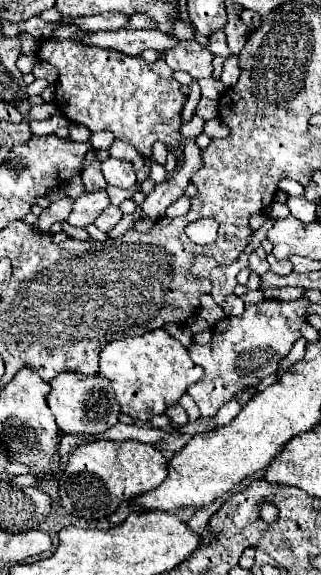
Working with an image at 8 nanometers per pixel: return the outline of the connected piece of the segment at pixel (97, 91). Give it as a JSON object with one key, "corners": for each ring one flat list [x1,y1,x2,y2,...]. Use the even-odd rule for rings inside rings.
{"corners":[[71,38,43,40,37,58,57,68,55,104,69,120,87,126,91,132,109,130,117,140,129,142,145,158,149,158,155,140,161,140,167,148,175,148,177,156,181,154,181,108,187,98,181,94,181,84,175,78,159,78,141,56,127,56]]}

